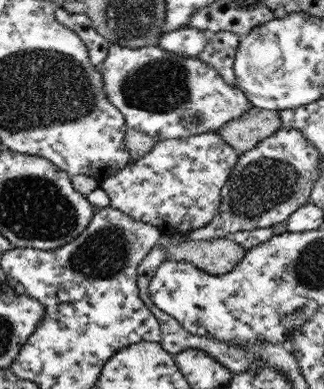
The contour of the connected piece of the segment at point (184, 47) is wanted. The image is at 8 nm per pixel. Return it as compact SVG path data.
M187 26L162 33L158 46L182 57L196 58L206 46L208 37L209 34L206 31Z

